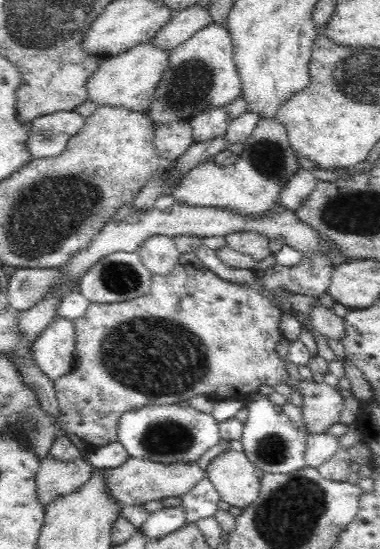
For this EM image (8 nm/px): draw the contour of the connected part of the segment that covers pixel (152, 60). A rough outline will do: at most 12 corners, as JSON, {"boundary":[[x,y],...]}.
{"boundary":[[150,41],[102,60],[85,84],[97,108],[146,113],[169,52]]}

